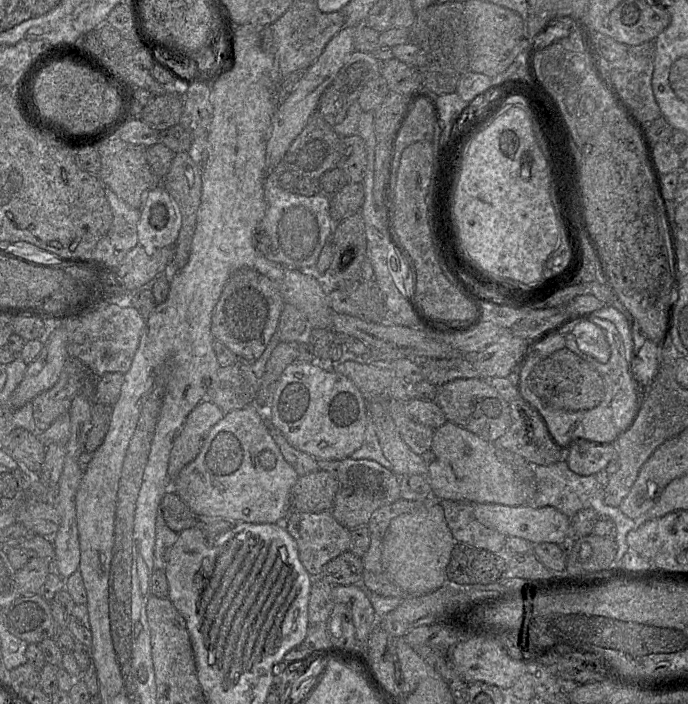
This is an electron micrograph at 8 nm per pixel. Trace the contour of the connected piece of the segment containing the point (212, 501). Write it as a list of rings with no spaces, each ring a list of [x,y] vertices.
[[[249,404],[224,413],[206,435],[196,458],[172,482],[170,490],[198,516],[276,524],[282,523],[291,512],[291,490],[298,478],[267,428],[267,412]]]

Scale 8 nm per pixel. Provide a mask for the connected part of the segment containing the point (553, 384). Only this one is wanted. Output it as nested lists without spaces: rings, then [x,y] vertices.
[[[567,347],[555,351],[533,367],[529,388],[547,405],[569,411],[593,409],[605,394],[604,381],[597,370]]]

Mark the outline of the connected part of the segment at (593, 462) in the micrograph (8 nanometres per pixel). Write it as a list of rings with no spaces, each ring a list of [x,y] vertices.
[[[578,439],[569,445],[569,451],[563,459],[572,472],[580,476],[591,476],[605,470],[610,461],[618,459],[618,450],[616,444],[600,447],[585,439]]]

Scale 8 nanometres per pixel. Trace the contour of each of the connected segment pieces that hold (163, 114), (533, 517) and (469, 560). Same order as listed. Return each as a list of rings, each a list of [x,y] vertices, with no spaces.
[[[178,92],[157,95],[142,110],[140,119],[156,131],[164,131],[179,124],[182,114],[182,99]]]
[[[474,504],[474,516],[484,526],[506,537],[523,538],[533,544],[560,545],[571,534],[571,518],[554,507],[533,508],[529,505],[506,506],[499,504]]]
[[[455,543],[446,568],[447,582],[490,584],[507,578],[506,555],[496,555],[464,543]]]

